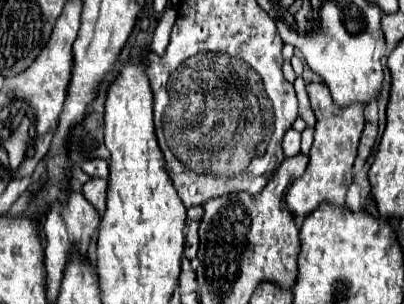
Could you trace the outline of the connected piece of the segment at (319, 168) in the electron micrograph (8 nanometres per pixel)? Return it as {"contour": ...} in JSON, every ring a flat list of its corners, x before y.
{"contour":[[309,83,307,93,311,99,311,109,317,119,315,125,315,139,309,151,309,165,305,173,291,185,287,191,287,209,289,213,301,221,305,219,313,209,317,209,321,203,329,203,335,207,345,205,345,193,353,181,353,161,357,157,357,145,363,131,363,105,353,107,337,107,331,101,329,89,323,83]]}

